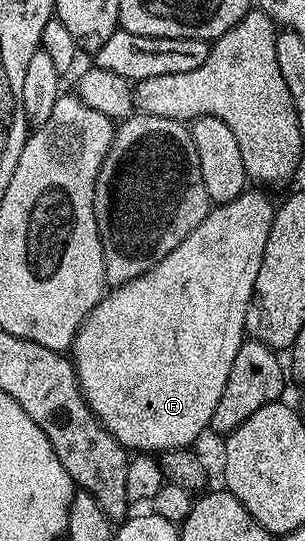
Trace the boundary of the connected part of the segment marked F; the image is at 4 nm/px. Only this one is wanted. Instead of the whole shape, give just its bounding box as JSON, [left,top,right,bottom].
[73,190,276,454]

